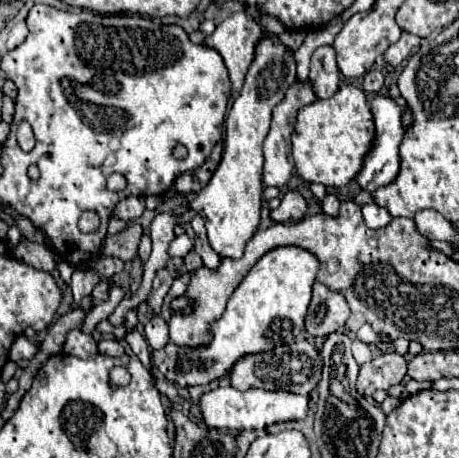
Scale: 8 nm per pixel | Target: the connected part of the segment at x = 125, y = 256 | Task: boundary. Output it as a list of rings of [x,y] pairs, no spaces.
[[[130,222],[120,234],[106,236],[100,254],[118,256],[120,260],[134,260],[138,256],[140,236],[142,236],[142,226],[138,222]]]

